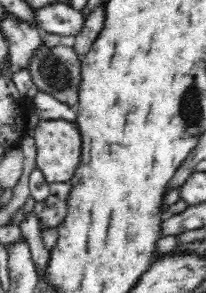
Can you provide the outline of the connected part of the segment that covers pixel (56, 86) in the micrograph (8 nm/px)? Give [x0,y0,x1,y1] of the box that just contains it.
[29,42,82,109]

